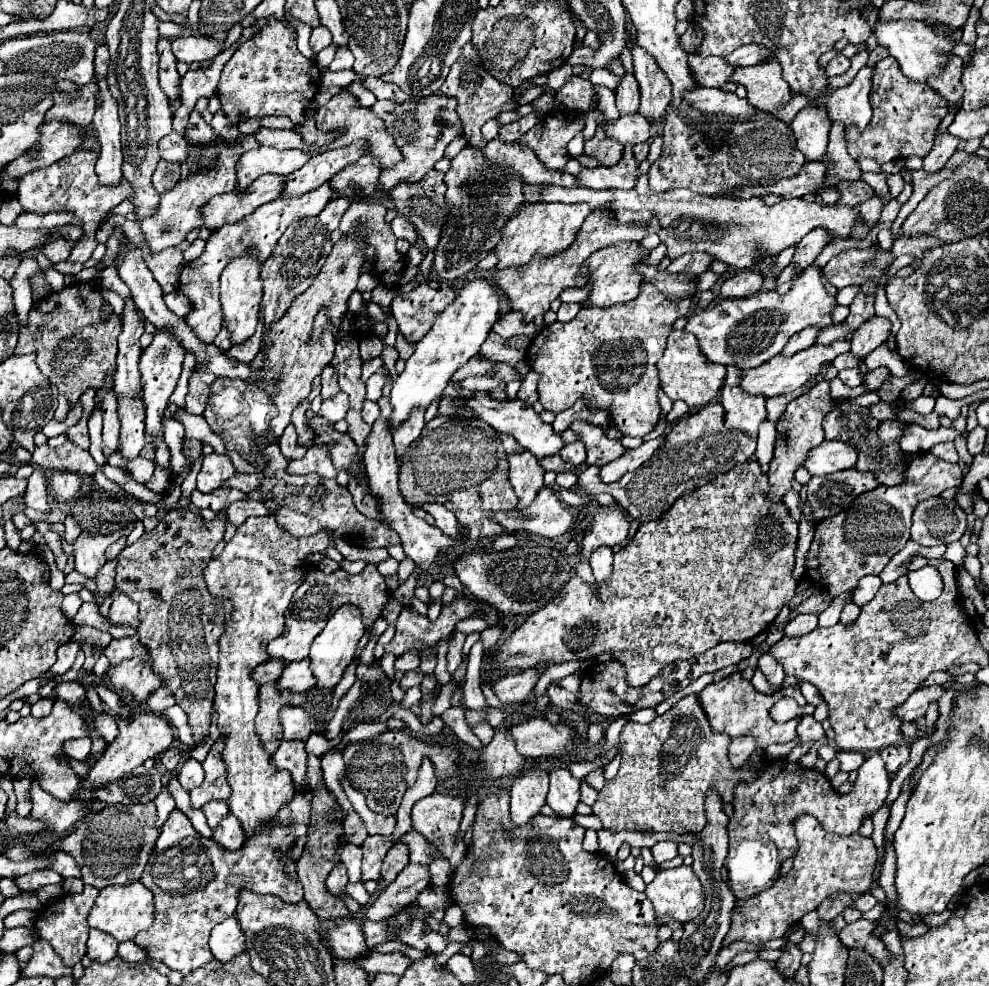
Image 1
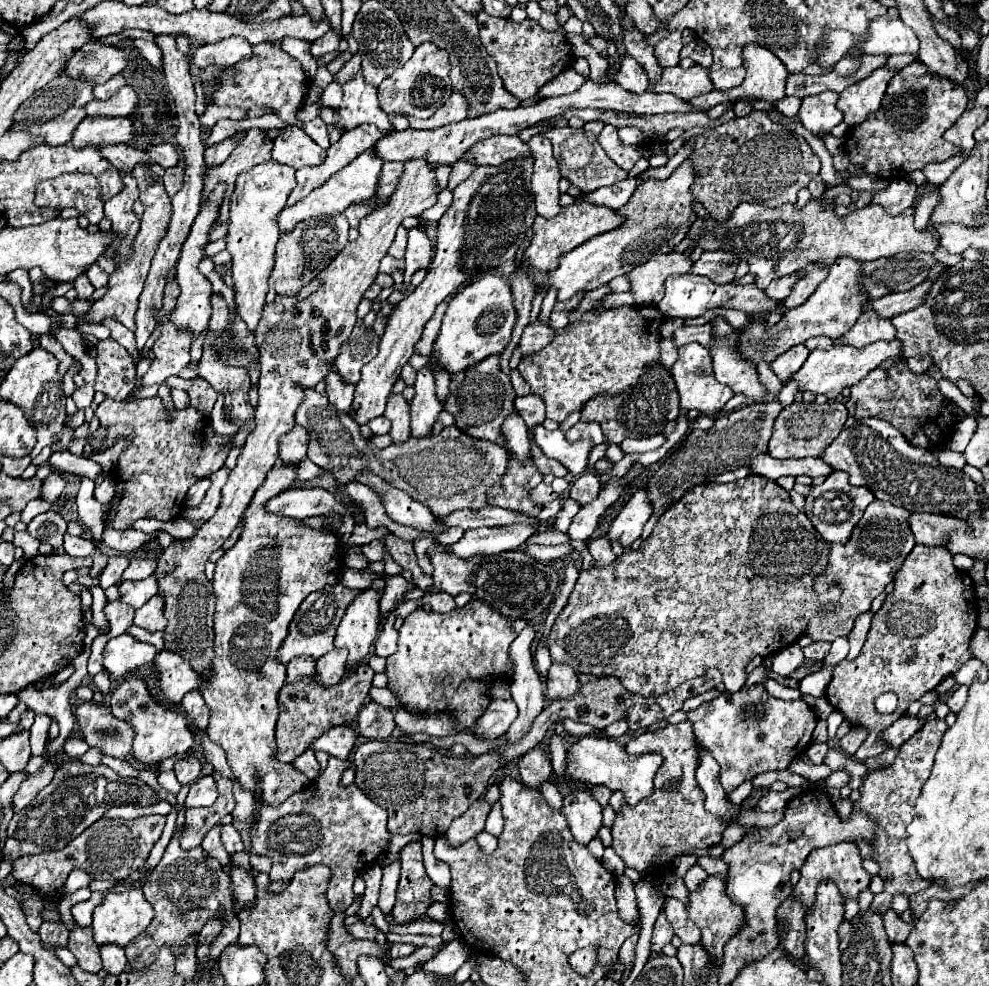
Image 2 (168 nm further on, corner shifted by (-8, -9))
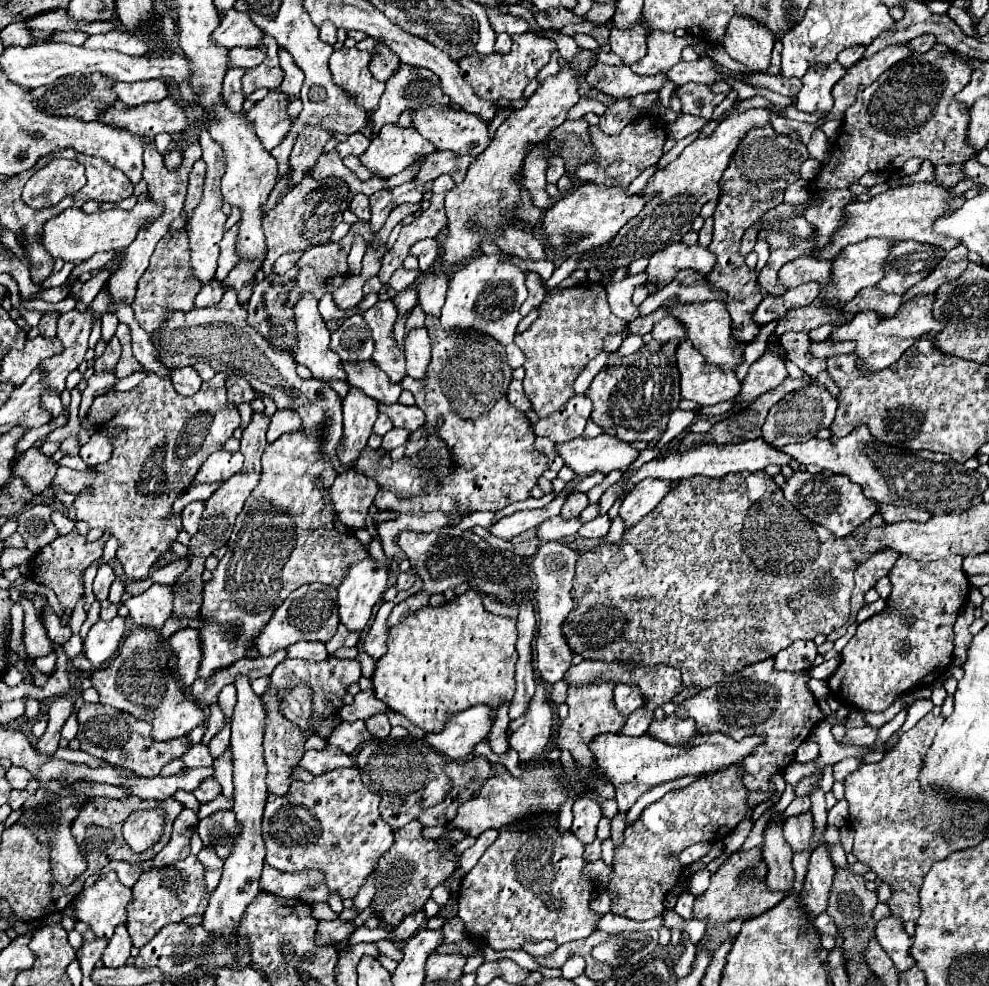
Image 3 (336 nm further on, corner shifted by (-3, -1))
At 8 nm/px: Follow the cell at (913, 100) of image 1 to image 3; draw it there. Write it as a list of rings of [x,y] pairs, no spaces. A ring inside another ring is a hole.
[[[935,44],[925,54],[911,54],[901,64],[895,64],[877,78],[869,88],[859,88],[857,100],[851,108],[847,108],[839,138],[833,144],[831,160],[819,172],[819,180],[815,178],[811,198],[819,198],[821,204],[803,212],[803,216],[815,228],[815,238],[809,242],[799,242],[791,248],[773,250],[769,262],[759,272],[759,284],[773,296],[785,292],[783,286],[777,284],[777,272],[783,264],[809,254],[813,248],[821,248],[821,244],[829,242],[829,236],[843,222],[843,206],[853,202],[853,194],[849,192],[849,184],[857,182],[865,172],[881,172],[893,170],[887,174],[895,174],[909,158],[927,158],[937,164],[957,164],[967,160],[973,154],[973,148],[965,144],[965,128],[969,122],[969,112],[955,102],[955,94],[965,88],[971,80],[971,66],[955,52],[951,52],[943,44]]]

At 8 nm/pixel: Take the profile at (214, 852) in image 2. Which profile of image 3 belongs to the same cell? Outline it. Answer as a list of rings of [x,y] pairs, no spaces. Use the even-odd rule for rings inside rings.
[[[201,848],[201,852],[197,854],[197,858],[205,866],[205,884],[207,884],[207,890],[213,892],[217,888],[217,884],[219,884],[219,878],[221,878],[223,860],[213,852],[213,848]]]

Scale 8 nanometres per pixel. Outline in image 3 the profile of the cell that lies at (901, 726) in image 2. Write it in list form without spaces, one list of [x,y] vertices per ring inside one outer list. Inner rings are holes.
[[[873,726],[853,728],[853,730],[847,730],[847,740],[855,746],[871,746],[877,740],[877,732],[879,728],[873,728]]]

